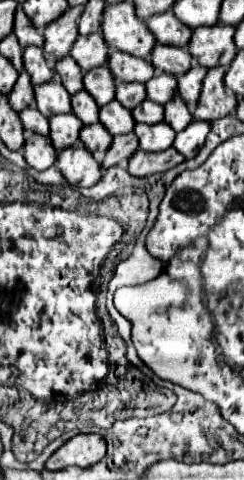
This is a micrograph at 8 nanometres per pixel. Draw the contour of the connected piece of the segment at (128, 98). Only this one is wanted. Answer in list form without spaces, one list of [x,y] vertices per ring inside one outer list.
[[[116,85],[116,101],[120,101],[126,109],[134,109],[134,105],[140,105],[146,99],[144,85]]]

